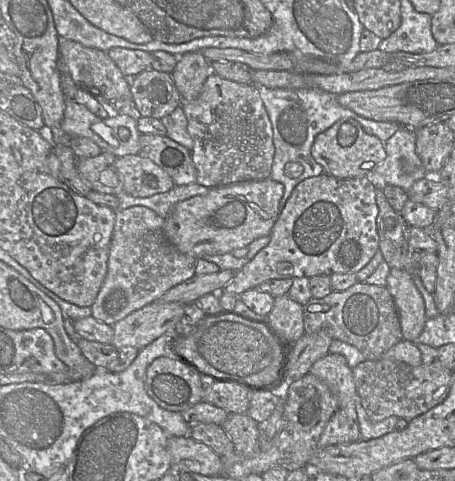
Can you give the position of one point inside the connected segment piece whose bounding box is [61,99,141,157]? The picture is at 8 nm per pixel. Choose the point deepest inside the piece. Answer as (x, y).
(118, 134)

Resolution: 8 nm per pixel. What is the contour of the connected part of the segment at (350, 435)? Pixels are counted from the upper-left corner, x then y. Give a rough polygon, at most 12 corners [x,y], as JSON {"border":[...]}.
{"border":[[355,403],[339,408],[318,448],[359,441]]}

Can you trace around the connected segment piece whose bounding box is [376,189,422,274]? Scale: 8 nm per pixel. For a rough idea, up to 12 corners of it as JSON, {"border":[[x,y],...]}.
{"border":[[376,189],[379,250],[389,267],[418,274],[409,228]]}

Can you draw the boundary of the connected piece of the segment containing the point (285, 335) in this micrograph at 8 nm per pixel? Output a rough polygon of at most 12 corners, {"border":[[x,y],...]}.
{"border":[[275,297],[267,320],[289,348],[304,332],[303,305]]}

